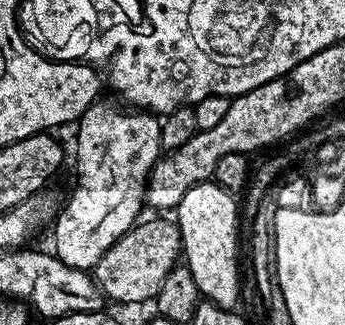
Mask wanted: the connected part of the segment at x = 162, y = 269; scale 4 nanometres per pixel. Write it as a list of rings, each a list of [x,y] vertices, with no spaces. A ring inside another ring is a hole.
[[[157,217],[138,222],[92,268],[91,274],[97,280],[106,300],[117,303],[145,303],[156,300],[159,285],[173,267],[178,266],[182,258],[181,231],[176,222],[169,217]],[[146,222],[146,223],[145,223]]]

